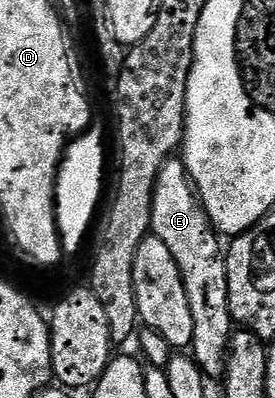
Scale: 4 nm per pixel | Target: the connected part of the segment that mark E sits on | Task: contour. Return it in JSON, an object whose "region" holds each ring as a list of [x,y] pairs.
{"region":[[[171,156],[156,176],[150,228],[153,237],[164,240],[168,252],[172,252],[172,260],[176,260],[176,268],[180,268],[184,280],[184,292],[188,292],[188,308],[192,308],[194,325],[189,344],[192,357],[207,379],[221,379],[226,373],[230,336],[236,329],[228,304],[226,250],[223,239],[210,223],[181,157]]]}

